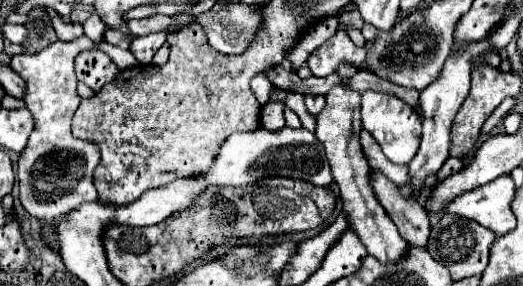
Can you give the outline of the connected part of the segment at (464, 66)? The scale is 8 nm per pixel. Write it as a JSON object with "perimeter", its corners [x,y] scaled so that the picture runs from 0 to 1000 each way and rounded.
{"perimeter":[[[931,129],[920,136],[916,150],[901,150],[885,185],[878,185],[878,199],[859,192],[859,206],[851,213],[851,234],[839,262],[836,283],[828,283],[816,311],[809,311],[801,360],[809,374],[809,479],[805,479],[805,514],[797,528],[797,542],[790,549],[790,563],[782,570],[782,633],[774,647],[763,654],[763,675],[778,696],[778,703],[797,703],[797,682],[805,675],[813,626],[820,612],[832,612],[843,577],[859,556],[859,500],[862,500],[862,437],[870,416],[870,395],[878,388],[878,374],[885,367],[893,325],[897,325],[897,290],[901,290],[901,206],[908,192],[920,192],[924,178],[935,171]]]}

